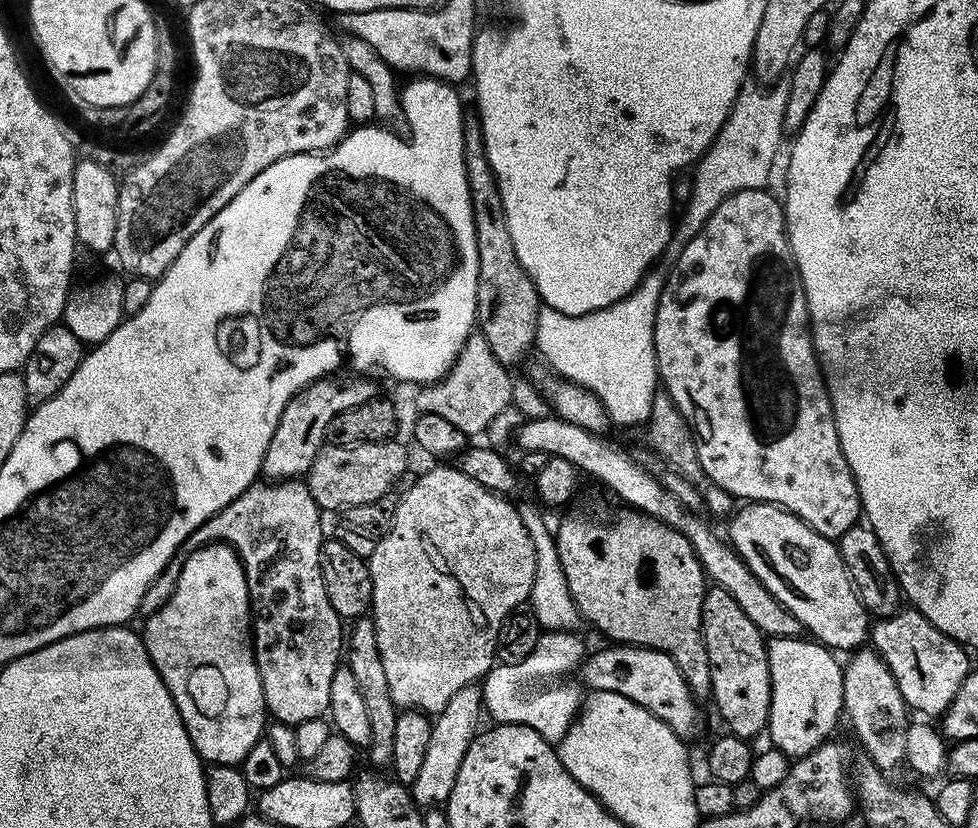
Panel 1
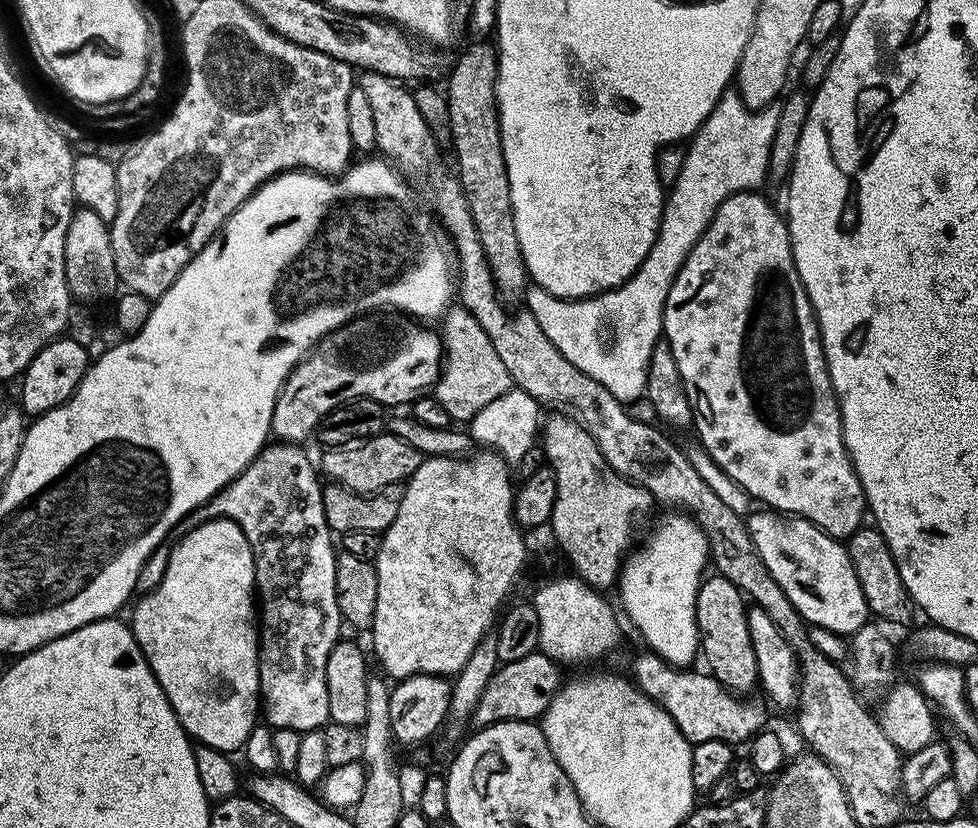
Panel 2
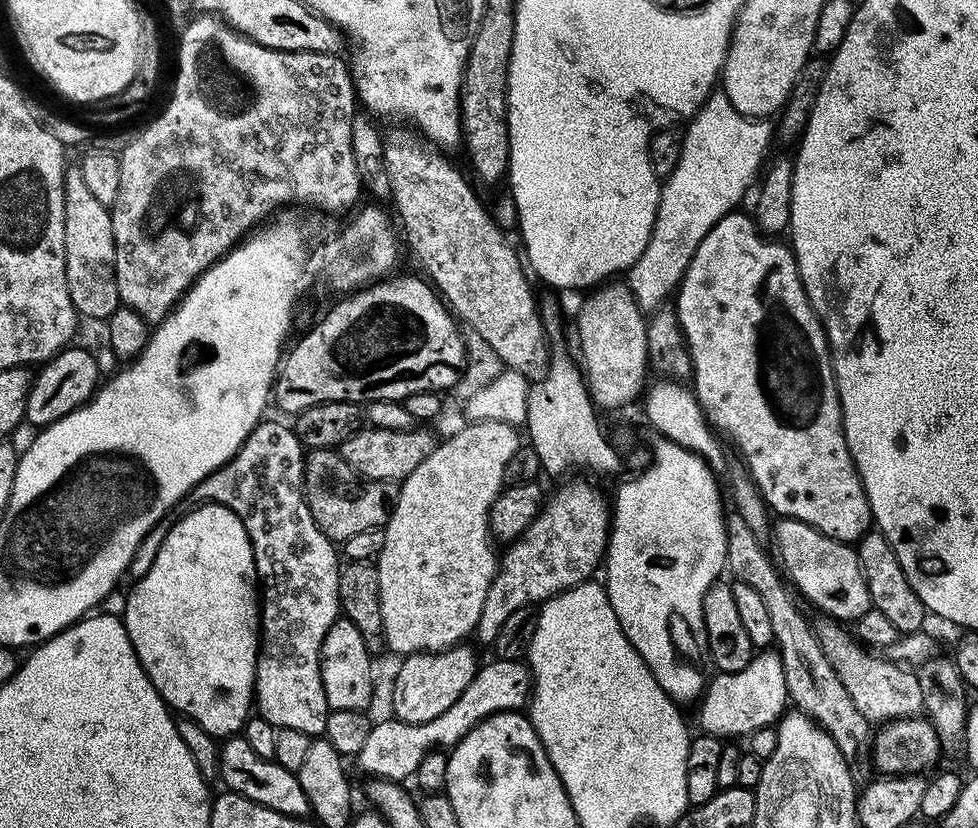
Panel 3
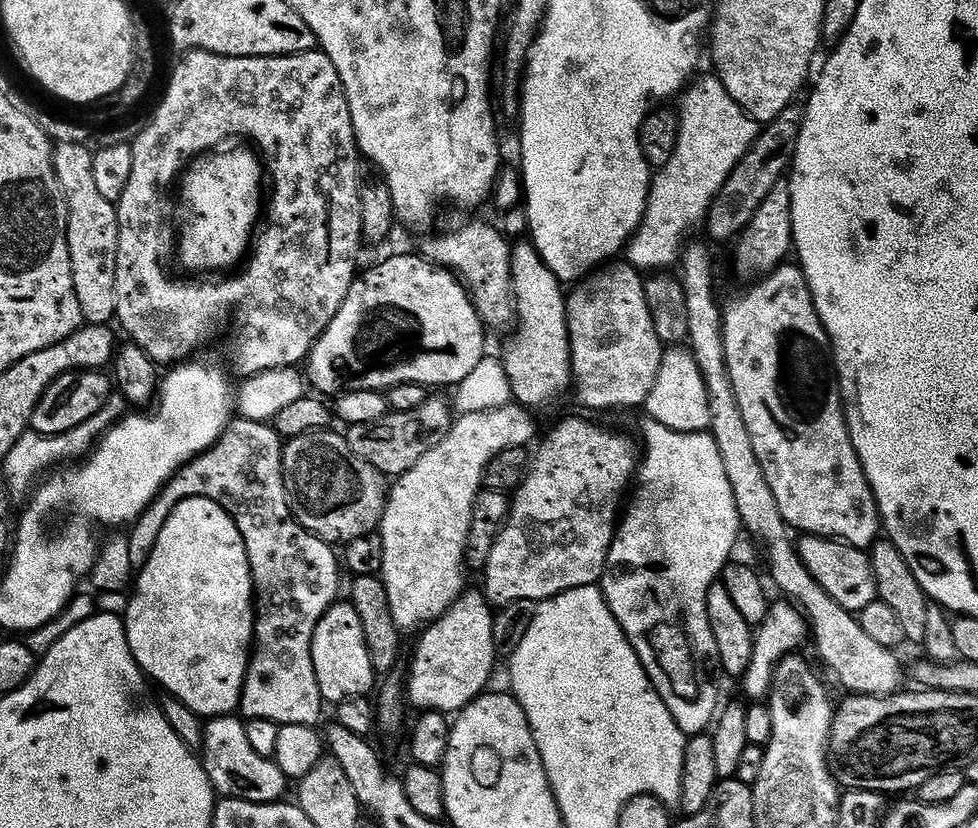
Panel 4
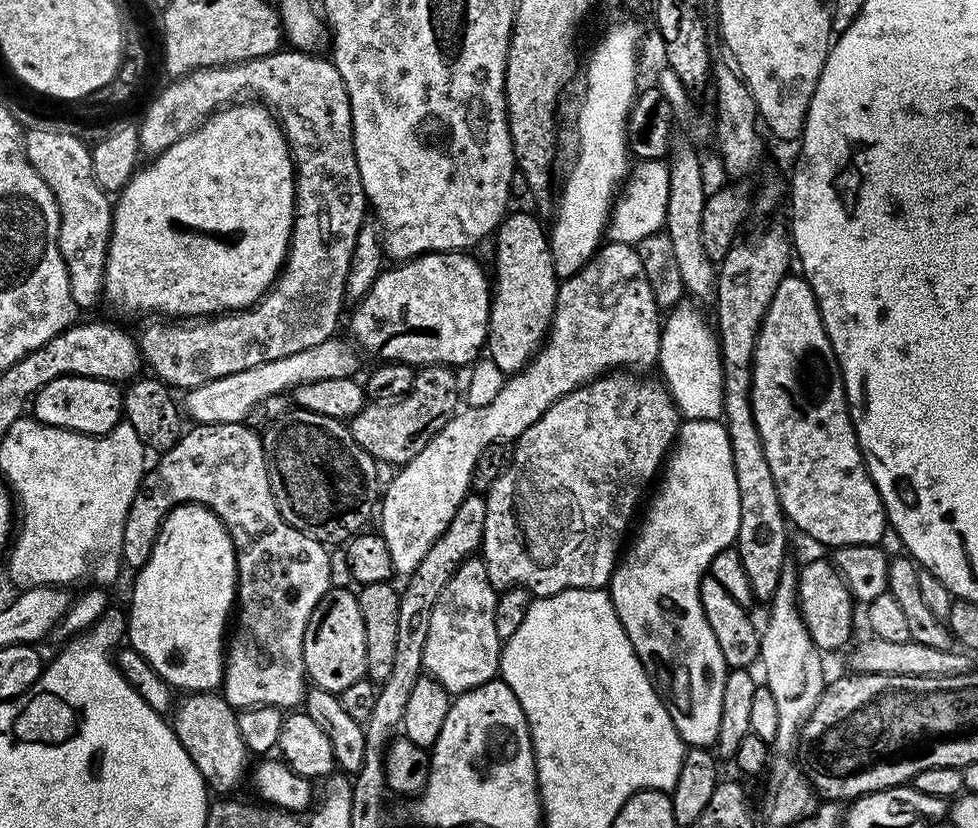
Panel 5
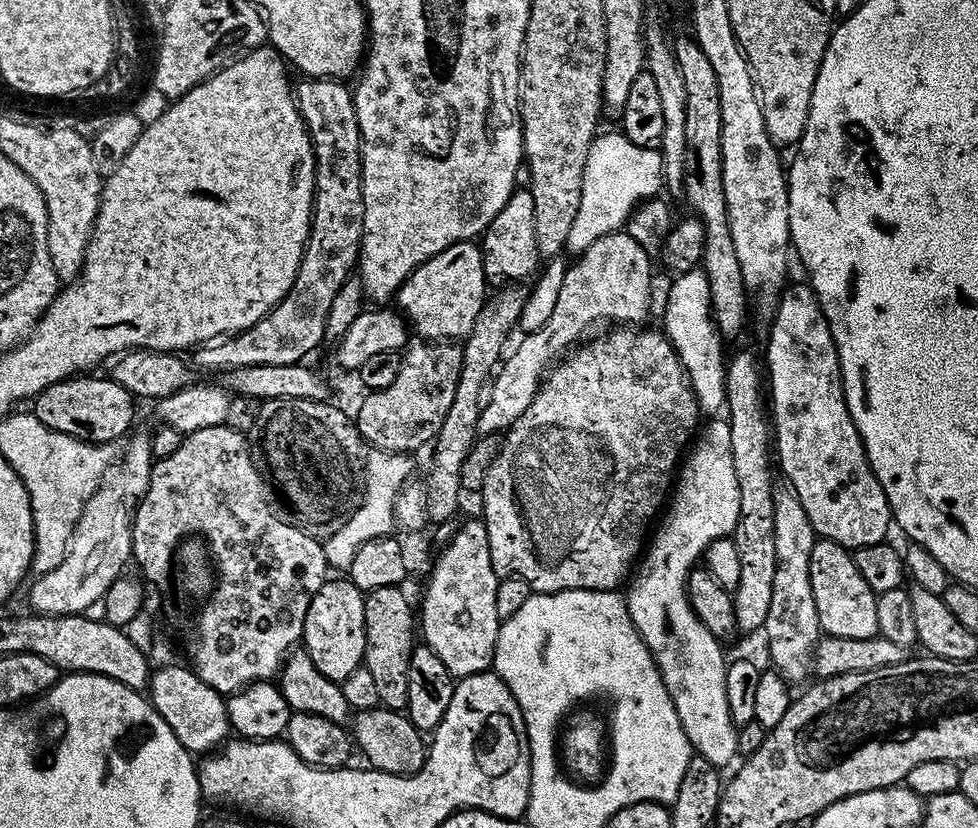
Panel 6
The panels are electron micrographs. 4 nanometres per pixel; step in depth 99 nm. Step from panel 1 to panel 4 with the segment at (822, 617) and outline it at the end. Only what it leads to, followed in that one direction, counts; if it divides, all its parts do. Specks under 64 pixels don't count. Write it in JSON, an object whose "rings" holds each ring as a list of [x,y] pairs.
{"rings":[[[804,534],[799,537],[798,547],[800,557],[806,570],[842,606],[846,611],[859,614],[869,602],[877,599],[874,570],[870,566],[868,552],[863,548],[856,548],[845,540],[834,540],[830,536],[814,536]]]}

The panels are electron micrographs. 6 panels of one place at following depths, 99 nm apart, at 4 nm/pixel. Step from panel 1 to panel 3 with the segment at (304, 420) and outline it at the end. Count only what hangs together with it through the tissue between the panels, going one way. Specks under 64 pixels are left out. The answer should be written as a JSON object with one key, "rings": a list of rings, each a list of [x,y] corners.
{"rings":[[[393,274],[385,279],[377,280],[375,284],[369,284],[366,288],[337,299],[340,301],[293,348],[291,345],[287,349],[274,381],[274,404],[277,404],[284,412],[295,414],[302,410],[310,410],[310,406],[318,406],[322,402],[349,400],[350,403],[359,405],[374,400],[398,400],[402,402],[410,394],[435,392],[445,390],[444,388],[448,388],[448,390],[455,389],[465,368],[465,337],[462,335],[461,325],[458,323],[457,317],[450,311],[448,304],[442,299],[440,292],[427,279],[421,278],[419,280],[416,276],[400,275]]]}

